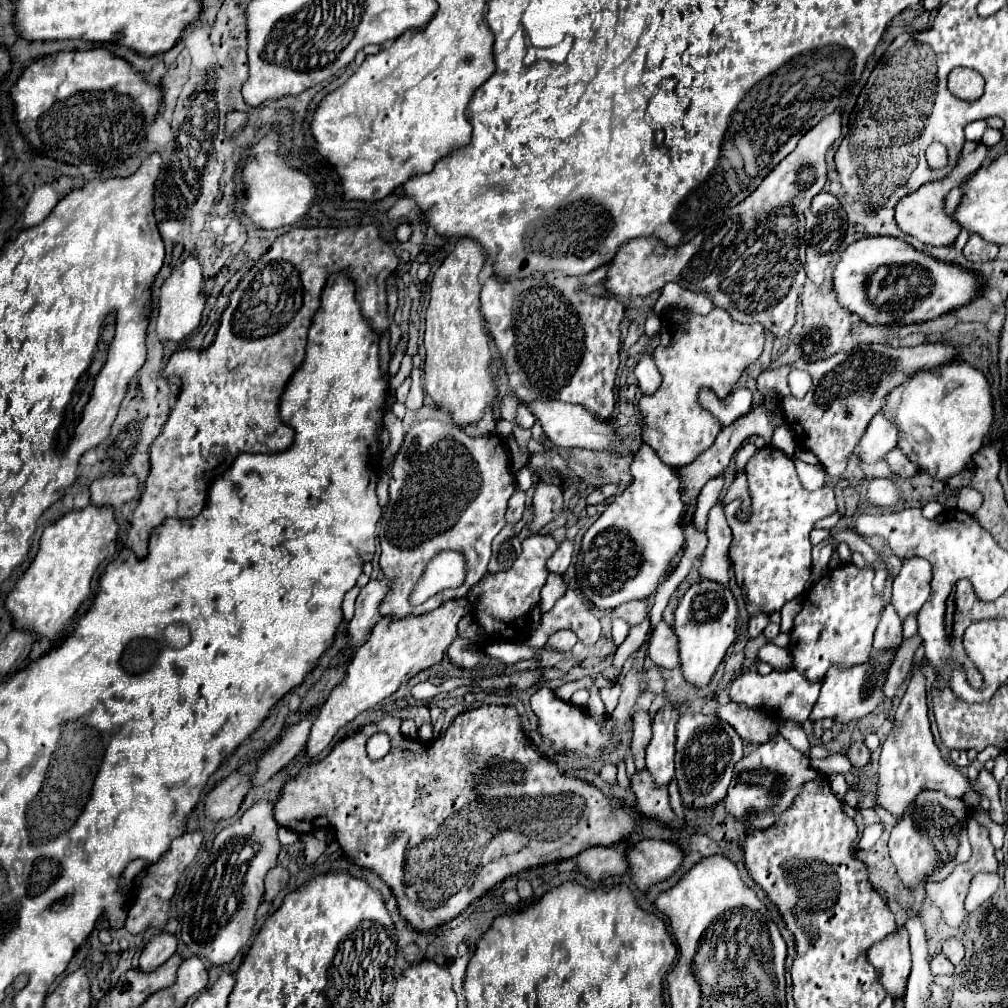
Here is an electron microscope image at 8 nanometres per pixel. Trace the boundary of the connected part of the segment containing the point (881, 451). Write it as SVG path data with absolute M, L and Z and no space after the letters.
M876 413L872 417L872 423L868 425L868 431L862 435L856 453L866 463L874 463L882 459L888 451L892 451L898 443L898 427L884 415Z

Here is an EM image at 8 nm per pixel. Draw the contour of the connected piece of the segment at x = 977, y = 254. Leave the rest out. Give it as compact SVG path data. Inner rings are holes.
M970 235L966 247L964 247L964 257L966 259L980 259L980 261L992 261L998 253L998 245L986 243L980 235Z

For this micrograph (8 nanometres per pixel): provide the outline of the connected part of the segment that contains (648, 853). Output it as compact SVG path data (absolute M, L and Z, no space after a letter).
M646 839L632 845L632 879L640 891L672 877L684 861L684 851L672 841Z

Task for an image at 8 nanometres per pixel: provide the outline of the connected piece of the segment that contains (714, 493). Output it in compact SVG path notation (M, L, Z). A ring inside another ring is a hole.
M716 477L714 481L708 481L700 495L698 495L698 503L696 503L696 513L694 513L694 519L696 519L696 527L700 527L700 531L704 531L704 523L706 523L706 515L712 507L712 503L716 503L716 499L720 499L720 493L722 493L722 485L724 485L724 477Z

